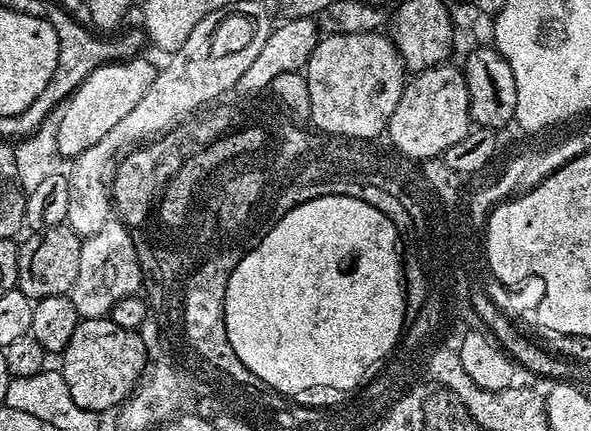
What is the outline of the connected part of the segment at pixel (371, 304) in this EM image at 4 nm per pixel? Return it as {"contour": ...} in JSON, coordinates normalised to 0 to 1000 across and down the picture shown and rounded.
{"contour":[[[543,462],[543,471],[523,466],[523,480],[509,471],[509,490],[496,490],[448,564],[442,564],[442,582],[428,582],[408,622],[396,626],[381,682],[381,752],[384,754],[384,791],[389,794],[404,838],[411,847],[428,849],[435,870],[459,875],[460,889],[470,893],[519,893],[523,889],[565,889],[567,893],[596,896],[619,886],[621,872],[651,833],[658,819],[658,796],[675,796],[672,745],[679,740],[679,684],[667,666],[668,596],[665,594],[665,534],[655,527],[651,508],[638,499],[638,483],[618,480],[618,471],[597,471],[594,462]]]}

